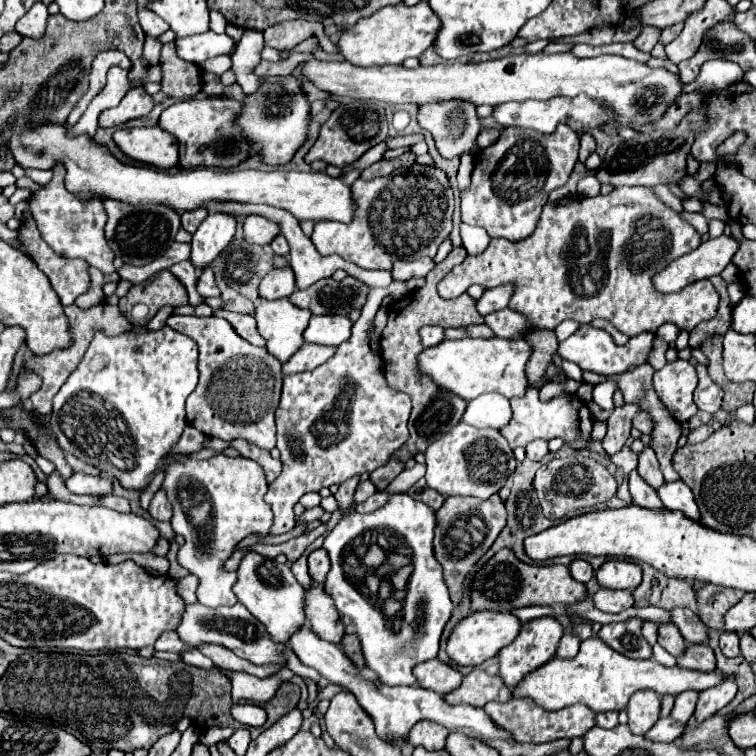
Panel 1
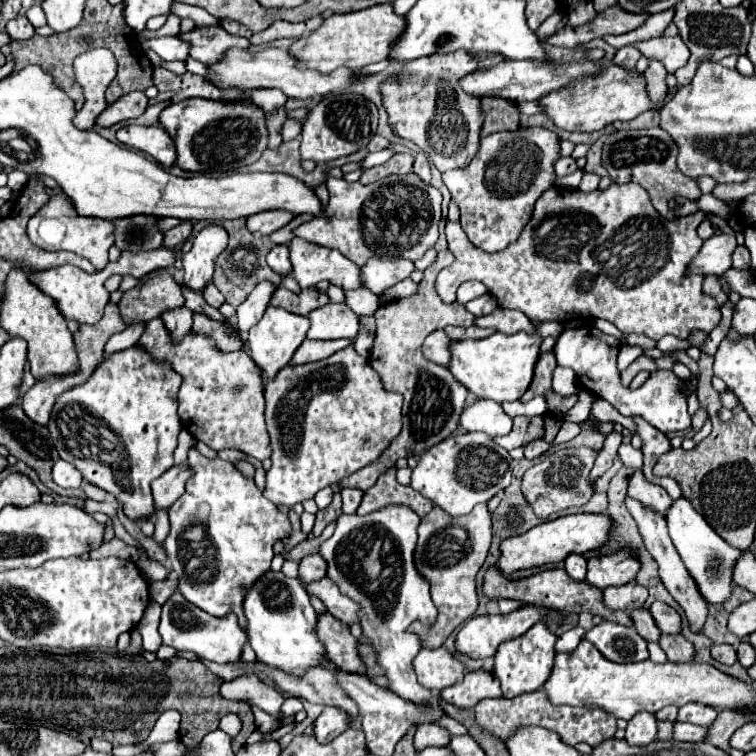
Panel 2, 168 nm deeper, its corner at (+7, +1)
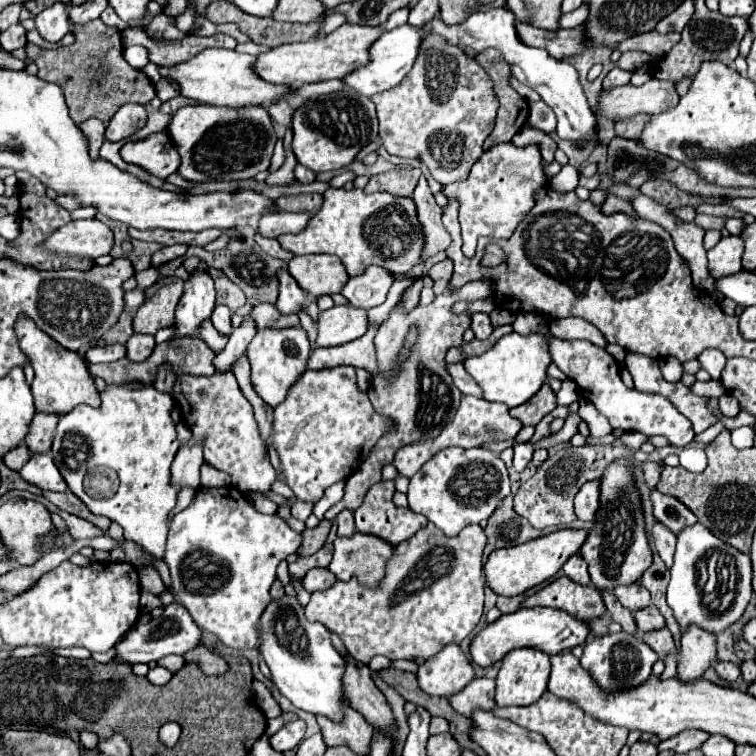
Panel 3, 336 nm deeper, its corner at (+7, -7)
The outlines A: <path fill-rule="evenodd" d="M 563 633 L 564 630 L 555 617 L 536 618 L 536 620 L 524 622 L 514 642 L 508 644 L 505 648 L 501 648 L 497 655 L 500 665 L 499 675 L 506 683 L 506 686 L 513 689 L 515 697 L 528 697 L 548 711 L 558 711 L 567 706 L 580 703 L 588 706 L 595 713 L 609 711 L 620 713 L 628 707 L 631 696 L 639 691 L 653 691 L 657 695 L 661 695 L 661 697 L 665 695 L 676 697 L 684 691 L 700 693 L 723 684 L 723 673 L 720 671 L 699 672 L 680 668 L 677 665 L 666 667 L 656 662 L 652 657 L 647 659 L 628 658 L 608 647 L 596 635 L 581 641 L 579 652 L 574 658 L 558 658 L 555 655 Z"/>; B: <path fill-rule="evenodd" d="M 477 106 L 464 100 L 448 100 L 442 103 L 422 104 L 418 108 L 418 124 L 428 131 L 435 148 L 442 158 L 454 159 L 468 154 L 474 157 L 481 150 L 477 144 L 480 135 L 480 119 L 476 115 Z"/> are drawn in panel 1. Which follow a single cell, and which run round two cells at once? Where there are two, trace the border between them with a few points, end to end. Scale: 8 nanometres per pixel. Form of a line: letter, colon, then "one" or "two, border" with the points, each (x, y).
A: two, border (554, 657), (528, 674), (513, 689)
B: one

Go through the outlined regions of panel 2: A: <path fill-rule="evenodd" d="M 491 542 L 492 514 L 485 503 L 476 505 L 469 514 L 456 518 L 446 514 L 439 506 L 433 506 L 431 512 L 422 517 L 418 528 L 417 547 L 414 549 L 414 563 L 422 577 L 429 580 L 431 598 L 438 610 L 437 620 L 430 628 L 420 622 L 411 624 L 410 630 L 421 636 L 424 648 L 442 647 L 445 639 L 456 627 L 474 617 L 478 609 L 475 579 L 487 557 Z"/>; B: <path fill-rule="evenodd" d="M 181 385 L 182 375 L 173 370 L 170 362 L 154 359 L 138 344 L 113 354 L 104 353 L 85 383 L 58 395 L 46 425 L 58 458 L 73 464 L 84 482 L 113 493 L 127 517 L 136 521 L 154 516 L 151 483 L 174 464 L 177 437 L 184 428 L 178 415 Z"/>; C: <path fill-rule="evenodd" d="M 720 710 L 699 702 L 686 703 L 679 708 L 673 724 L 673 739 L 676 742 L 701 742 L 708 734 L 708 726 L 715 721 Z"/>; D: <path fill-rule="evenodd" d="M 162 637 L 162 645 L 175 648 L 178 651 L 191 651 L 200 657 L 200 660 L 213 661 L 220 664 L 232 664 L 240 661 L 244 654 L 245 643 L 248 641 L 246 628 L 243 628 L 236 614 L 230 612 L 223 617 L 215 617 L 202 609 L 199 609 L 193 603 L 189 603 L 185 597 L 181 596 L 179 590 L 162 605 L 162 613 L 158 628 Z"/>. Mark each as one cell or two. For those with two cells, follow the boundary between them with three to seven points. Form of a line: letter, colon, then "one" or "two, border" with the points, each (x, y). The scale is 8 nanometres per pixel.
A: one
B: one
C: two, border (676, 722), (685, 721), (704, 725), (707, 728)
D: one

